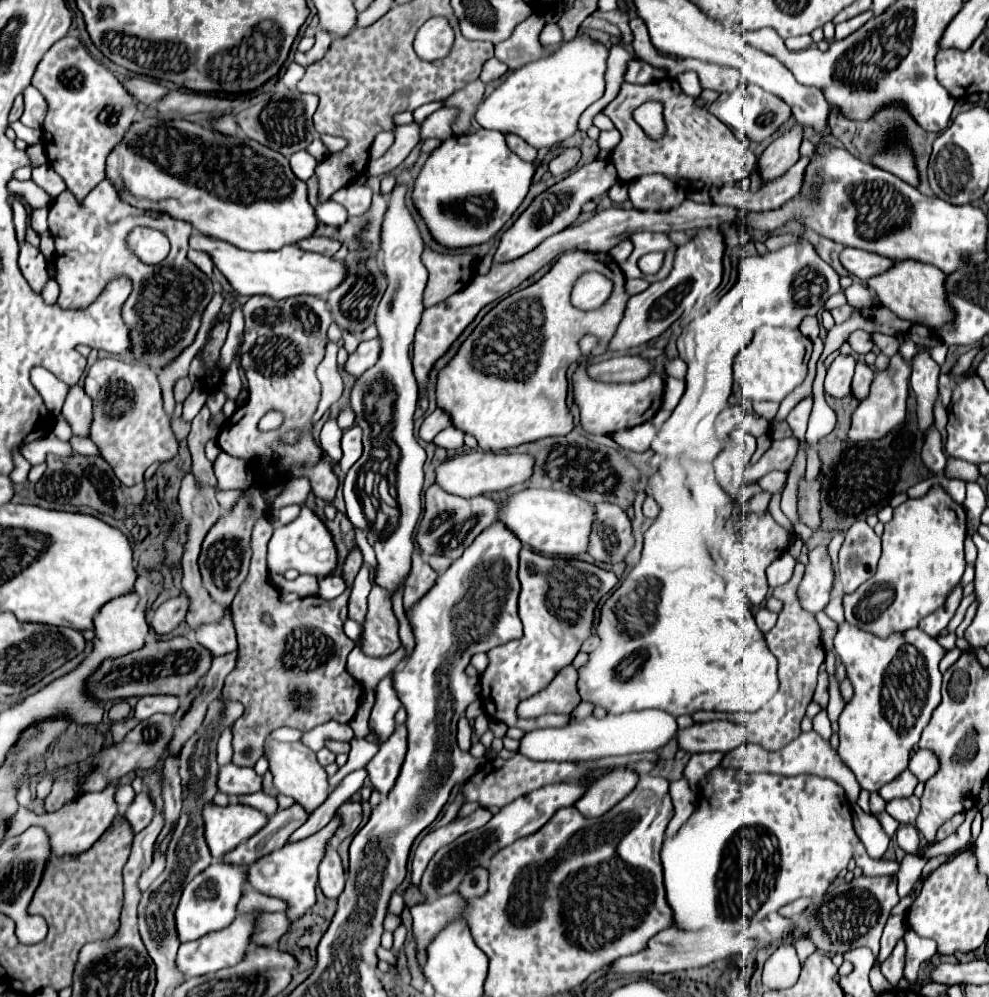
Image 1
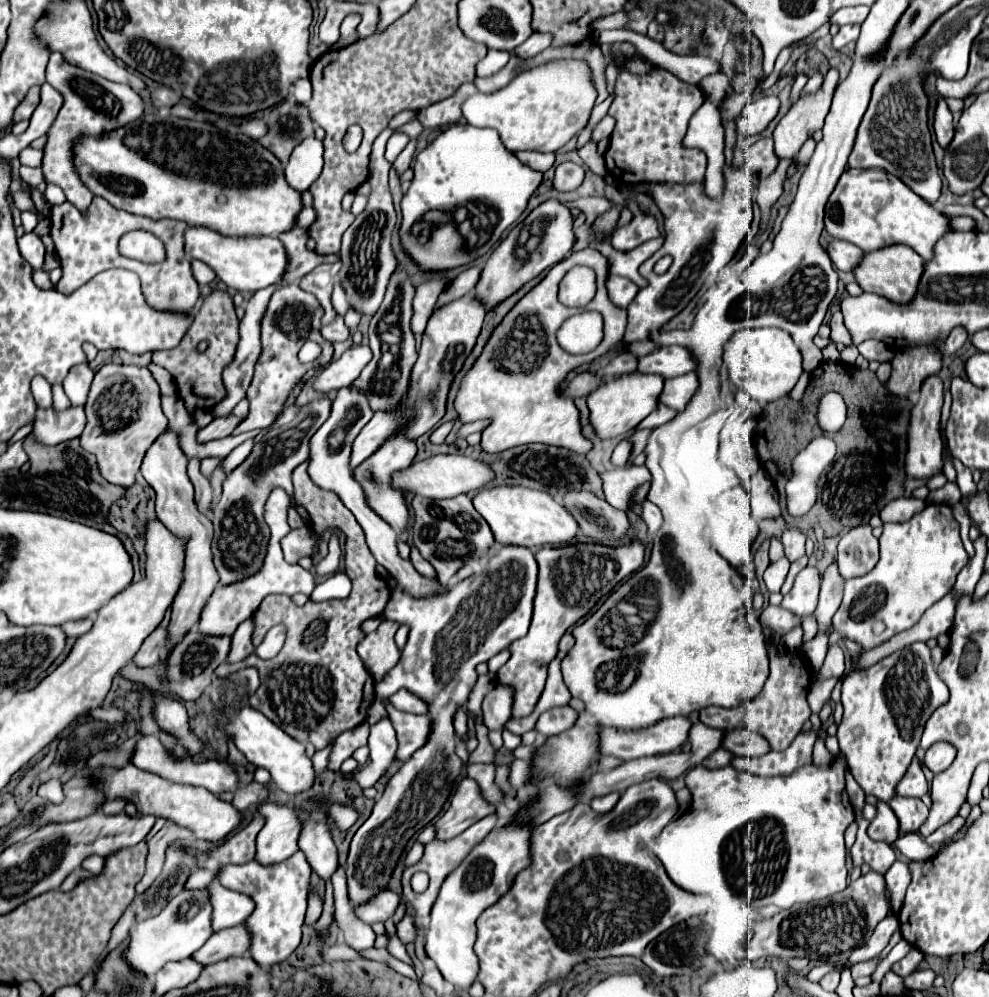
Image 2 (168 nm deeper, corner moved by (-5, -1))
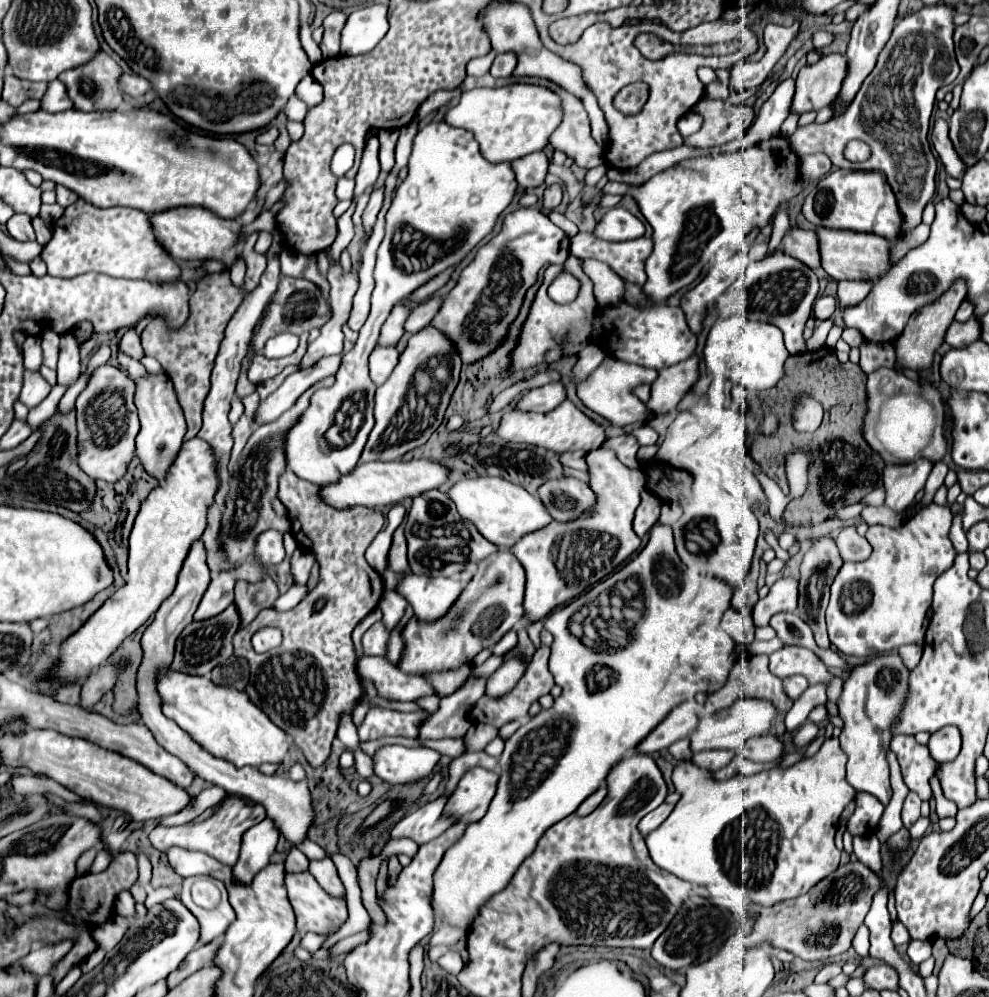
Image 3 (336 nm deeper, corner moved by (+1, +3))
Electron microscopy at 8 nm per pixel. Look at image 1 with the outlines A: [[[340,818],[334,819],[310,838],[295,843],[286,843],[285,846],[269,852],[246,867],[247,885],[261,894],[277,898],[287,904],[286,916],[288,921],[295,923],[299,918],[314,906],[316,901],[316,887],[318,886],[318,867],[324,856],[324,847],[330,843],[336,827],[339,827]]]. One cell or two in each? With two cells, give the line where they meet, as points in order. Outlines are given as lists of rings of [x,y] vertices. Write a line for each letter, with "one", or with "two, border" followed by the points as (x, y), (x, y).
A: one

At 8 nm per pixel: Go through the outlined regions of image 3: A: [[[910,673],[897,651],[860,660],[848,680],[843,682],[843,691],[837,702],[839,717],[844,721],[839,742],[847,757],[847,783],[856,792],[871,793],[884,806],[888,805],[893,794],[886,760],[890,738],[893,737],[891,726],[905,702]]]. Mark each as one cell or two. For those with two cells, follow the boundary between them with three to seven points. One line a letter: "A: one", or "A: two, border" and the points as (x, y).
A: one

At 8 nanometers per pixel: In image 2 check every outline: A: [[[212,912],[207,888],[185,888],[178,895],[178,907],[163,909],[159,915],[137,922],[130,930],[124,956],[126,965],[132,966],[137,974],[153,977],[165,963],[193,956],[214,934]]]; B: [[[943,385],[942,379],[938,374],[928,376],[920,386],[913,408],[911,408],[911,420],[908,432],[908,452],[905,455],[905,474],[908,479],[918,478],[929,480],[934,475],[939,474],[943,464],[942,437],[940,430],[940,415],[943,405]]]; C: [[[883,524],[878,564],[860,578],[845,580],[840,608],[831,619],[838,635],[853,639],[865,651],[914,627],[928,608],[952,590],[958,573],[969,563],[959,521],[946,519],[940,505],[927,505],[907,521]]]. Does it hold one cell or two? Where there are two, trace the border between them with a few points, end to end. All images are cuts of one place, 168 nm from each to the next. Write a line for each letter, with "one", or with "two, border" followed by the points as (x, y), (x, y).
A: one
B: one
C: one

